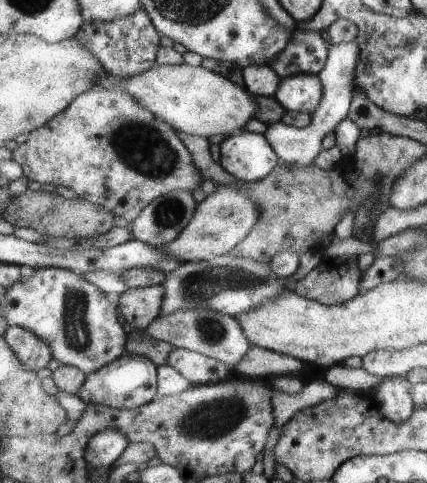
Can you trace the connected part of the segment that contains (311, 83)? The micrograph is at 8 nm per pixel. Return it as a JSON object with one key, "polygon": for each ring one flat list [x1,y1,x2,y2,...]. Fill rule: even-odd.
{"polygon":[[299,74,282,78,275,97,285,109,314,115,324,96,324,85,319,74]]}

